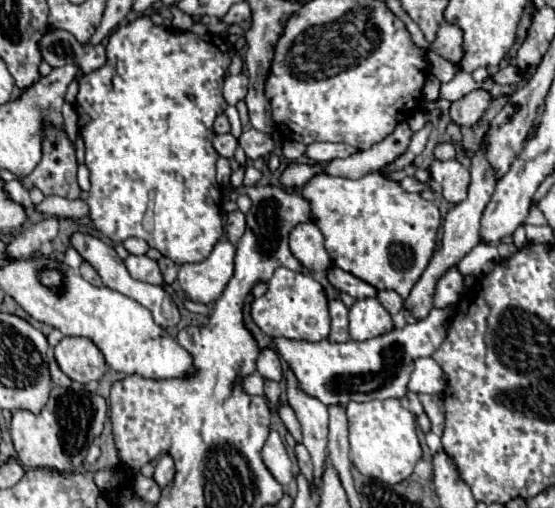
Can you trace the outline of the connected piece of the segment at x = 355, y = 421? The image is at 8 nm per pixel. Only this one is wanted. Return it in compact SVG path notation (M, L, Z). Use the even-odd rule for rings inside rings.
M396 398L348 404L350 460L358 472L384 484L400 484L410 478L414 466L422 460L422 448L416 436L416 416L404 410Z

